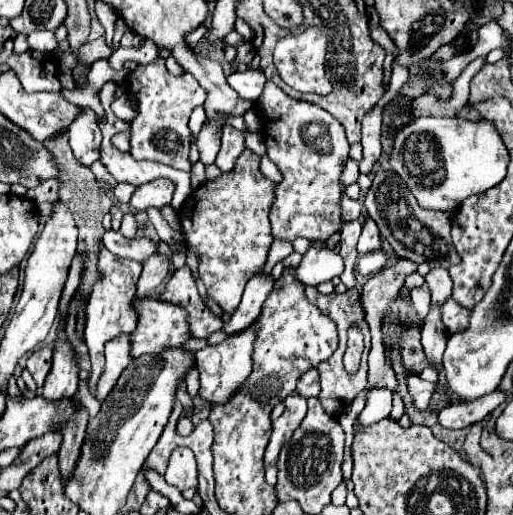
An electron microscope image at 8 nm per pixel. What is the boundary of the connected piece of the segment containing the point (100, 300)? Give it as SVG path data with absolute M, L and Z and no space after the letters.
M102 248L100 252L100 280L96 282L90 300L86 302L86 326L84 326L84 340L90 350L92 372L90 372L90 388L94 394L94 386L98 376L104 370L104 344L122 332L134 332L134 308L132 300L136 296L136 282L142 272L142 264L134 260L118 258L116 254Z

